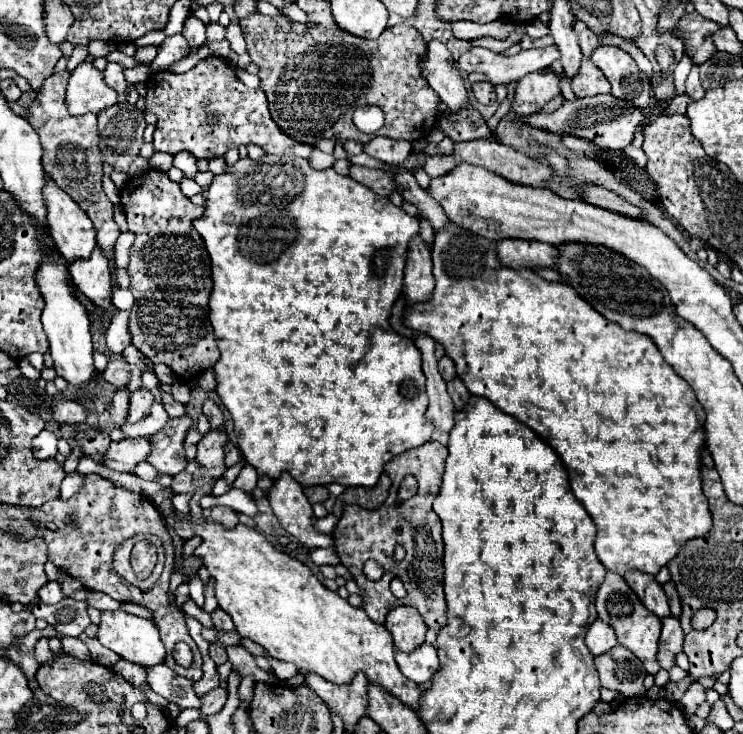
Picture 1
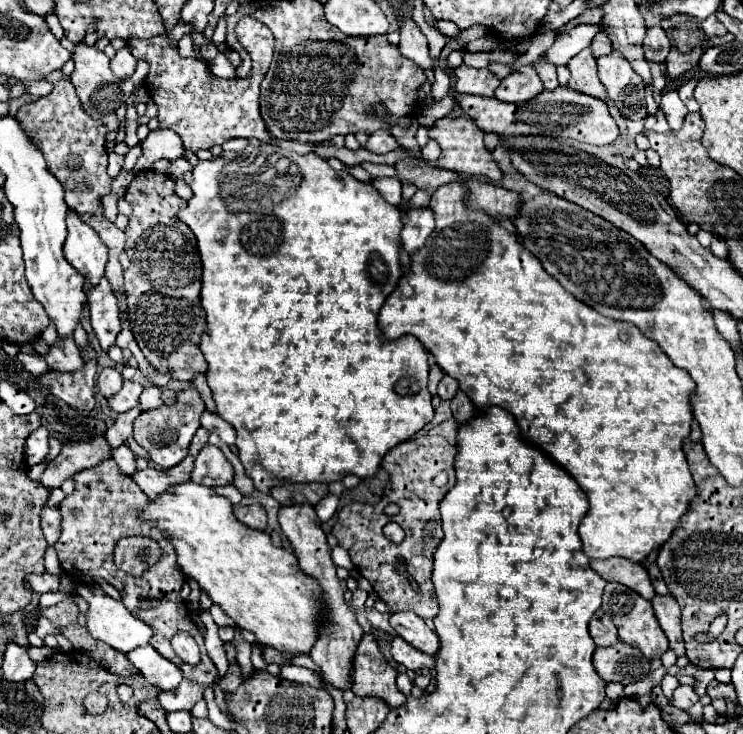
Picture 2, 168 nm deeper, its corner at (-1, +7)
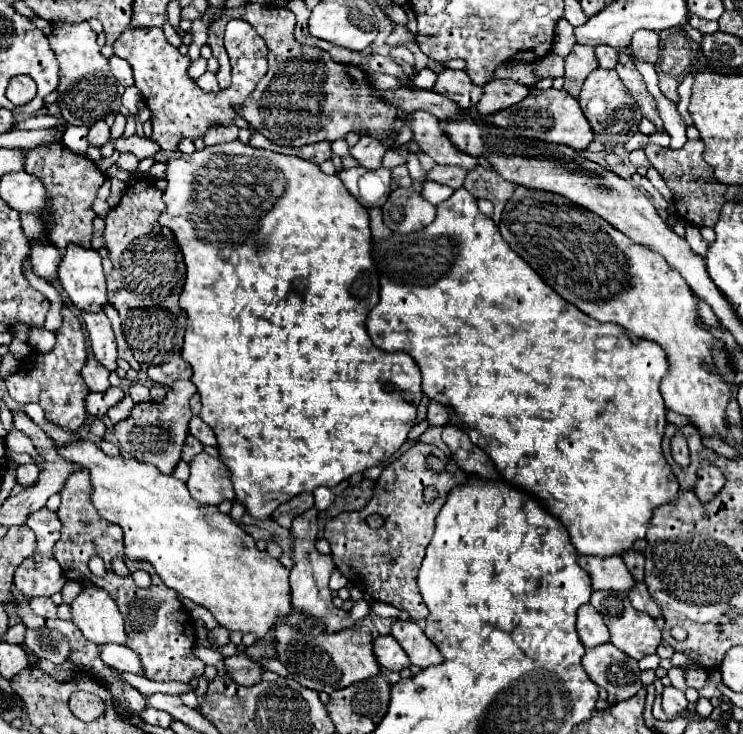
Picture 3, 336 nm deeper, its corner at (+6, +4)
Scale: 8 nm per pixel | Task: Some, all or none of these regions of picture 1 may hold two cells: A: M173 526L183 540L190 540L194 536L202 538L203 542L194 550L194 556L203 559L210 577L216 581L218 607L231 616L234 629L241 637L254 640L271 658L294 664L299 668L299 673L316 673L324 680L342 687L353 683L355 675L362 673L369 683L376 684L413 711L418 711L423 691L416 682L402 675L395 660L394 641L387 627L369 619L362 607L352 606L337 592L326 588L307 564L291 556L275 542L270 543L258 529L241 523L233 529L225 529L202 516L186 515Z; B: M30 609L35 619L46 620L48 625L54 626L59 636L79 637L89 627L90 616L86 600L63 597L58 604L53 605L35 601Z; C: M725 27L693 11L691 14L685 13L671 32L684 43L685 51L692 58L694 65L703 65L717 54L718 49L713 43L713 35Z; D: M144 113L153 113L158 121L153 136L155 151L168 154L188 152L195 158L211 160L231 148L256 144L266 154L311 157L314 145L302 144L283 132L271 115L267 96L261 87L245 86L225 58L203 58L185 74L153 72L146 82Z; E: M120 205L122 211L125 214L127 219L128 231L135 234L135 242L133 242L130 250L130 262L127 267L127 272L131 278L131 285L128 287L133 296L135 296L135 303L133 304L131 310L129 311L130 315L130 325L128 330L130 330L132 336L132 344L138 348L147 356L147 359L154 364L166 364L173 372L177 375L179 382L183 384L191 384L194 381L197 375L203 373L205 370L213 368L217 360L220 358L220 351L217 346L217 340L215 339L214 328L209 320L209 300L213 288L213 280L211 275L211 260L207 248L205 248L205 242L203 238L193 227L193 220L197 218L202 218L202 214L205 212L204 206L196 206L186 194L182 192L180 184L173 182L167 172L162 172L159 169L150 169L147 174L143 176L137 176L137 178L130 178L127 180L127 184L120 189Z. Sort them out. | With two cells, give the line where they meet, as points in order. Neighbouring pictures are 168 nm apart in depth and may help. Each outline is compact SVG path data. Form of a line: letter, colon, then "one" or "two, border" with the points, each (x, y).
A: one
B: one
C: one
D: one
E: one

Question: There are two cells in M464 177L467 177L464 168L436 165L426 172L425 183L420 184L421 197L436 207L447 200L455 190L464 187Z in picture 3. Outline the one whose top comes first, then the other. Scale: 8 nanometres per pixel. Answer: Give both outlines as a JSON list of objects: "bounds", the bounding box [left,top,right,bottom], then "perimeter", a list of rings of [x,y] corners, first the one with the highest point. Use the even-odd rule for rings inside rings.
[{"bounds":[426,165,467,191],"perimeter":[[[436,165],[426,172],[426,181],[444,184],[454,191],[464,187],[464,177],[467,177],[467,171],[458,166]]]},{"bounds":[420,181,453,207],"perimeter":[[[425,181],[425,183],[420,184],[421,197],[435,207],[447,200],[453,192],[452,188],[438,184],[438,182]]]}]

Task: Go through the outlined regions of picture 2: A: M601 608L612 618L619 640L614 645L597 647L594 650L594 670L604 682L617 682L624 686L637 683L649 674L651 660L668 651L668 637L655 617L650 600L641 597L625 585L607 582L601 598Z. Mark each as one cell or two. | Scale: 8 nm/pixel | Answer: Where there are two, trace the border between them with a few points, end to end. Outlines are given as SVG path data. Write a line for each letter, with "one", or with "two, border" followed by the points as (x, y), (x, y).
A: two, border (619, 640), (621, 639), (628, 644), (632, 644), (650, 660)

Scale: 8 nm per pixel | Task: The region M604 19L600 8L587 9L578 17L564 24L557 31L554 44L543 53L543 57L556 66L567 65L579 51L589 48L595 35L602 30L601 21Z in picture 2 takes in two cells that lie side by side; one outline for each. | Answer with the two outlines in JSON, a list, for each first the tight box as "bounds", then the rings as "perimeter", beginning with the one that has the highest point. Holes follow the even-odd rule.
[{"bounds":[556,7,604,34],"perimeter":[[[598,7],[594,9],[588,8],[586,12],[579,14],[578,17],[575,17],[575,19],[572,19],[568,23],[564,24],[556,31],[557,34],[563,34],[566,31],[570,31],[570,29],[573,29],[574,27],[578,27],[578,25],[584,25],[584,24],[599,25],[601,24],[602,19],[604,19],[603,10],[601,10]]]},{"bounds":[543,24,602,66],"perimeter":[[[584,24],[558,34],[554,44],[543,53],[543,57],[556,66],[567,65],[567,61],[575,57],[579,51],[589,48],[591,41],[601,30],[602,24]]]}]

